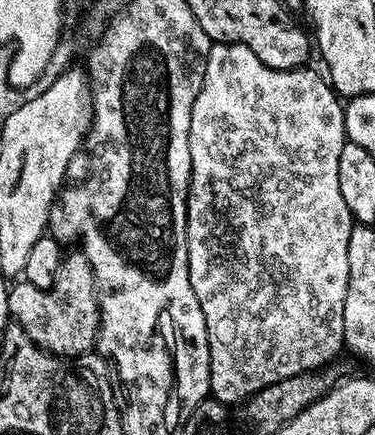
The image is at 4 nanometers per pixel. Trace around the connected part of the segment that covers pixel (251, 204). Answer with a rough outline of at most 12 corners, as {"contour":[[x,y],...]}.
{"contour":[[214,42],[191,108],[209,393],[343,350],[343,106]]}

